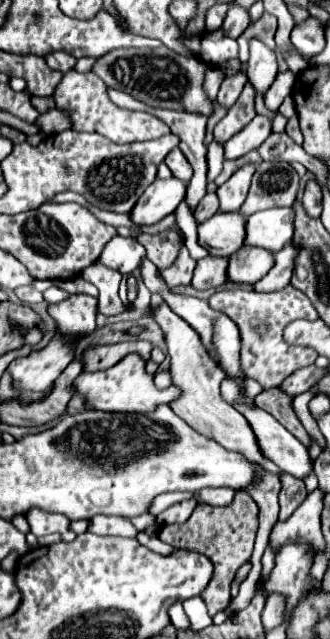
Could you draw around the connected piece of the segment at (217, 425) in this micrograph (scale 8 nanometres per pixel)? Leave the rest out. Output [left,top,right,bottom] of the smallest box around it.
[154,304,306,520]

